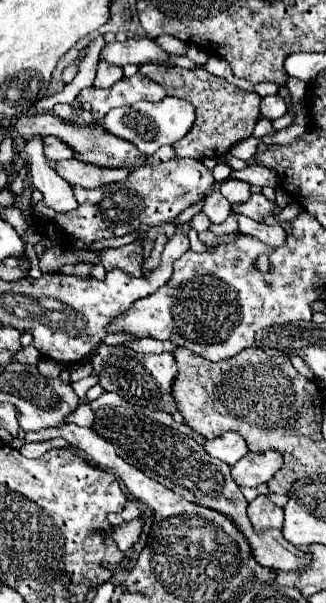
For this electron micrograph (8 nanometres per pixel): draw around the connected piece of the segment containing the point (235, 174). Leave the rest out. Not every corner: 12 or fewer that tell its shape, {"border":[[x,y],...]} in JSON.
{"border":[[265,163],[231,171],[233,179],[277,187],[277,173]]}

